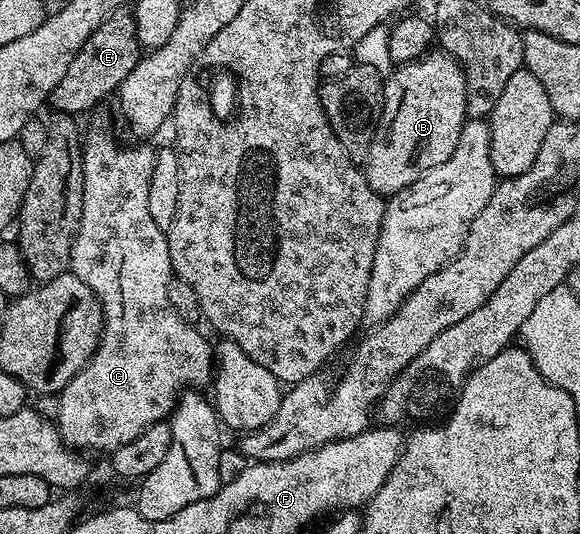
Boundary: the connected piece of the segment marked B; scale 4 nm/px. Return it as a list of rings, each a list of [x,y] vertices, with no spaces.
[[[435,49],[414,59],[412,63],[396,66],[386,76],[383,84],[383,101],[377,115],[377,126],[369,139],[365,162],[361,170],[369,185],[376,193],[384,197],[396,195],[401,189],[413,185],[429,169],[437,169],[437,165],[445,165],[449,157],[453,157],[453,149],[457,149],[461,129],[467,122],[467,81],[463,66],[452,55]]]

